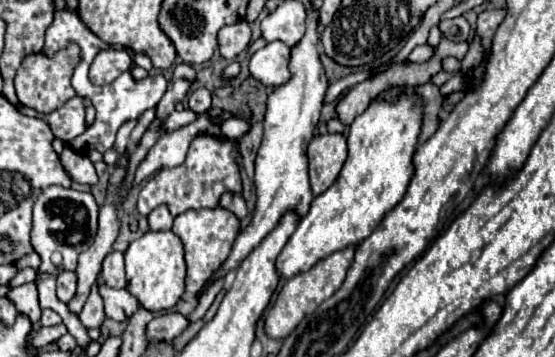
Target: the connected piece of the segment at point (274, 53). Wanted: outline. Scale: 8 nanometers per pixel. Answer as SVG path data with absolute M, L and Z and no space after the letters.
M272 41L250 57L250 73L266 87L280 87L292 73L288 73L290 47L282 41Z

